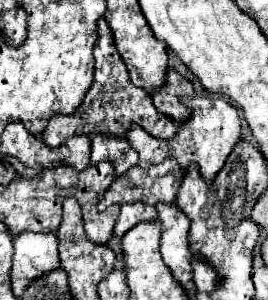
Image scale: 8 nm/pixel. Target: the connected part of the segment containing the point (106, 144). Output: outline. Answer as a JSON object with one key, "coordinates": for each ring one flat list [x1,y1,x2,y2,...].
{"coordinates":[[106,135,92,137,92,163,110,161,116,175,124,175,130,167,138,163,138,153,130,147,126,139,114,139]]}

